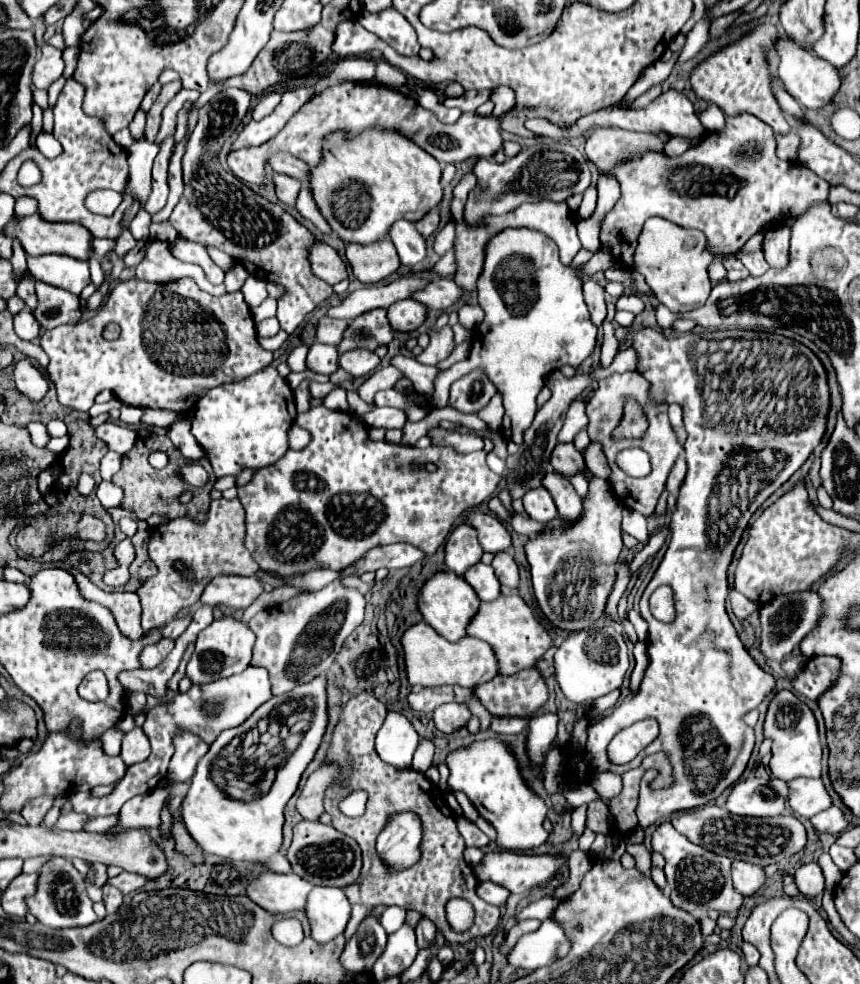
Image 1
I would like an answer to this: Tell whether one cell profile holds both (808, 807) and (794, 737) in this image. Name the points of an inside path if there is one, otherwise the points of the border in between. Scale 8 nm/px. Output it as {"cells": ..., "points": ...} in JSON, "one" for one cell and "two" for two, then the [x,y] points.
{"cells":"two","points":[[787,782],[795,780],[797,777],[808,777],[813,779],[820,778]]}

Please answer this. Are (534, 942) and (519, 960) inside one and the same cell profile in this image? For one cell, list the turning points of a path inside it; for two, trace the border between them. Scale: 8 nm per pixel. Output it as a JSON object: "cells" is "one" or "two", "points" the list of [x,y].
{"cells":"one","points":[[523,949]]}

